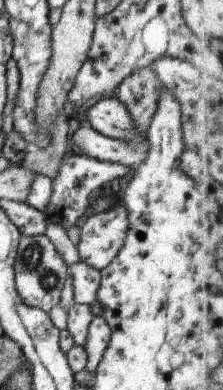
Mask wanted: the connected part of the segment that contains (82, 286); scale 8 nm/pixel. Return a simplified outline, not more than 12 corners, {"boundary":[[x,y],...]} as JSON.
{"boundary":[[82,260],[72,267],[73,303],[97,300],[101,272]]}

